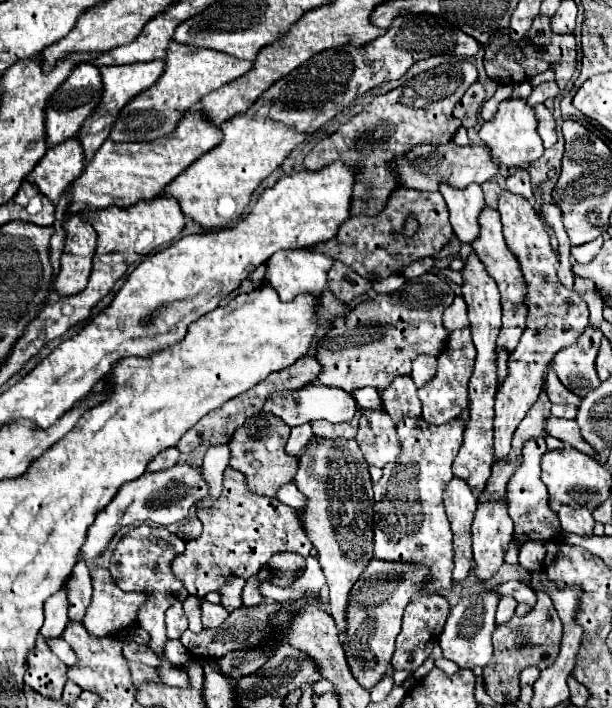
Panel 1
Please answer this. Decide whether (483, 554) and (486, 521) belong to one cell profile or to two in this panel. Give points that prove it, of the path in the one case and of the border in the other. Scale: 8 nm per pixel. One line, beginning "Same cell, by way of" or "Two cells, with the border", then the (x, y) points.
Same cell, by way of (480, 555)

